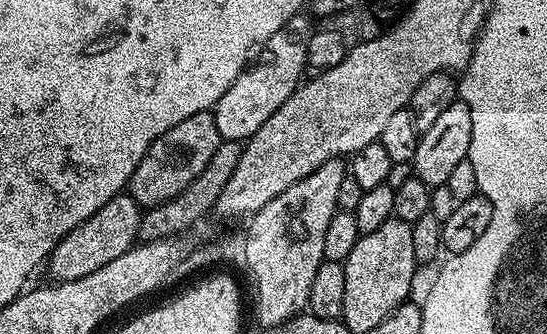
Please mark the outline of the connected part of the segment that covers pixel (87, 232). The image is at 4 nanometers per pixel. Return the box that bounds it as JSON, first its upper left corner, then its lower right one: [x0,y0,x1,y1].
[45,195,141,282]

